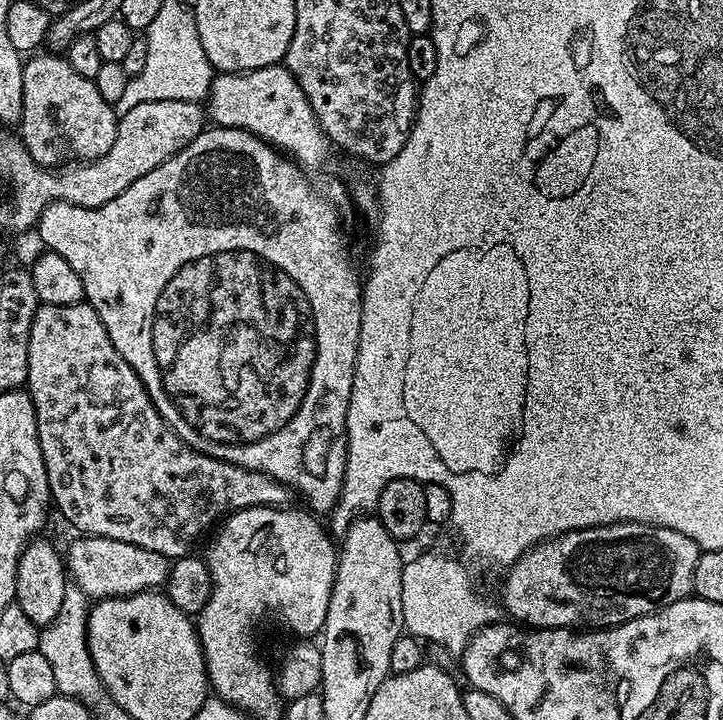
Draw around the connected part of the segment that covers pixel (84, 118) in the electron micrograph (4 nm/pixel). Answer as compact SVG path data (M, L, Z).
M33 55L24 65L22 114L18 125L19 139L24 141L30 158L34 158L37 164L60 166L65 162L97 160L110 150L110 146L114 146L118 119L115 107L108 104L106 98L102 98L102 94L98 94L96 81L82 78L82 74L76 73L74 66L70 66L70 62L63 55L40 55Z

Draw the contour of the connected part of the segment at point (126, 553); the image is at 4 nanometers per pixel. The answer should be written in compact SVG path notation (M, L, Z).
M81 535L76 539L80 540L74 541L66 551L66 571L93 601L160 590L167 585L169 557L130 542L118 542L114 538Z

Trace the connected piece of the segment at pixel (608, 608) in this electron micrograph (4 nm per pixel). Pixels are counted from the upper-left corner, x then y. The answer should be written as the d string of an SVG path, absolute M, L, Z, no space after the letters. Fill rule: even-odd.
M607 524L606 526L594 526L583 528L573 532L564 532L560 536L554 536L550 540L543 540L536 544L529 552L524 552L516 560L516 563L507 569L504 576L504 585L500 588L499 603L503 611L508 612L513 621L529 628L571 628L573 630L599 630L601 628L615 628L617 624L625 624L639 616L649 616L663 608L669 608L674 602L687 600L693 595L692 583L694 582L694 568L698 566L698 558L701 548L697 546L686 534L678 534L678 530L660 528L657 524Z

